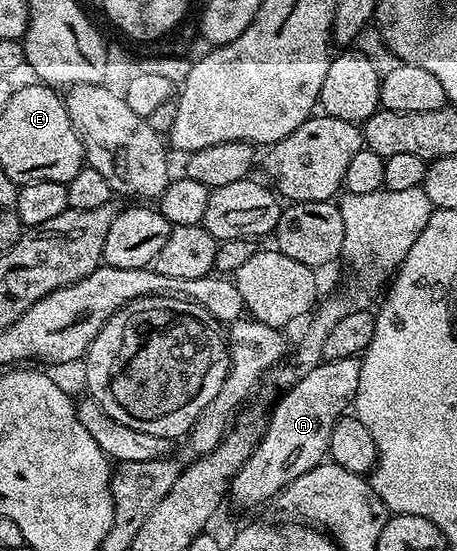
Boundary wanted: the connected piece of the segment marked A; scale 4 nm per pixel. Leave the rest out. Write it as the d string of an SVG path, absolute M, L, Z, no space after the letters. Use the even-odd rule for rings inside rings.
M357 357L323 361L298 378L299 381L279 400L272 414L270 413L261 440L234 476L229 491L231 502L233 500L240 508L252 508L268 500L273 501L296 478L325 461L329 453L332 428L353 405L356 390L359 388L360 366L361 361Z

